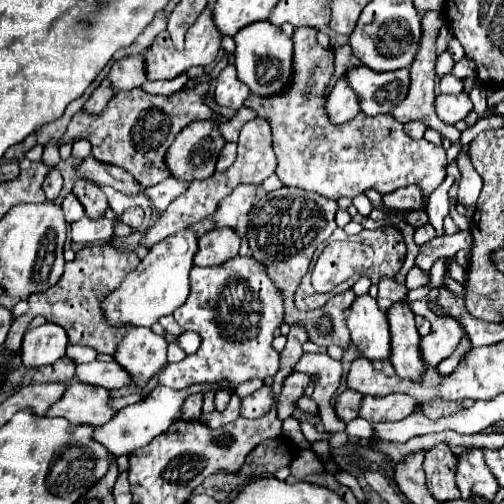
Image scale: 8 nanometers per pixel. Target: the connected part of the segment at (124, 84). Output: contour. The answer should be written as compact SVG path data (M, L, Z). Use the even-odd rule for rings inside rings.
M128 55L124 59L114 61L108 79L112 81L114 91L126 91L126 89L134 89L140 87L142 83L146 83L146 59L144 55Z

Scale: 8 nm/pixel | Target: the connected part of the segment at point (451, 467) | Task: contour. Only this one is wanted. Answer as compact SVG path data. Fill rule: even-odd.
M440 443L432 449L428 449L426 459L424 459L424 471L426 471L428 489L434 499L438 499L438 501L460 499L460 491L454 481L456 457L448 449L448 445Z

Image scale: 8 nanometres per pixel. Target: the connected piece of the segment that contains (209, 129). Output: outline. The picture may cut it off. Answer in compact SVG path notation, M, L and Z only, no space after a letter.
M196 119L192 121L186 129L182 129L182 135L178 135L174 139L174 143L170 145L170 151L166 153L166 167L170 167L170 173L180 179L180 181L194 181L194 179L206 179L216 171L216 161L218 155L224 147L226 139L222 137L216 121L212 119Z

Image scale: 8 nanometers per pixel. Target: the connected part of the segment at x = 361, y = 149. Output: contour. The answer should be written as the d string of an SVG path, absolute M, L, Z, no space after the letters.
M250 95L246 99L246 107L254 109L258 117L266 119L272 125L272 137L274 137L274 153L278 159L276 175L280 181L288 187L300 187L306 191L314 191L328 199L342 199L364 193L366 189L376 189L378 193L390 193L398 187L408 185L420 185L424 199L428 201L428 195L446 179L446 149L440 145L434 145L430 141L412 139L406 135L402 123L398 123L390 113L388 115L364 115L358 113L356 119L350 119L346 123L332 123L326 115L326 99L328 95L284 95L284 99L276 99L276 95L258 97Z

